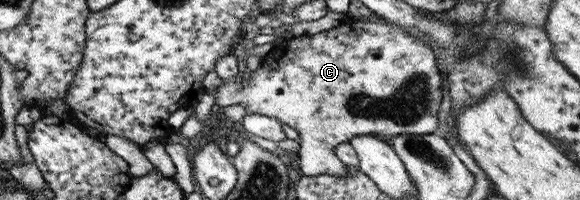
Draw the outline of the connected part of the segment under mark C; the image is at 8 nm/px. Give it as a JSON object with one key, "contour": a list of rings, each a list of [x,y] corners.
{"contour":[[[354,19],[353,24],[341,24],[333,29],[321,31],[321,33],[314,33],[313,35],[306,36],[292,36],[284,42],[275,43],[271,52],[263,56],[259,67],[251,71],[253,76],[247,80],[243,85],[239,82],[235,83],[232,80],[222,81],[213,91],[213,103],[219,107],[227,107],[227,105],[244,105],[247,114],[256,113],[266,115],[270,118],[275,118],[281,124],[285,123],[291,129],[295,129],[299,135],[297,143],[299,148],[296,150],[298,156],[298,163],[295,166],[299,173],[303,176],[316,176],[321,174],[334,175],[343,177],[348,174],[346,165],[341,163],[332,153],[332,148],[339,143],[348,142],[355,135],[372,134],[374,136],[395,136],[401,134],[415,134],[425,135],[434,133],[437,128],[437,109],[441,101],[441,76],[439,76],[440,66],[437,63],[434,53],[431,48],[417,39],[404,33],[404,30],[389,23],[371,23],[369,21],[363,22]]]}

